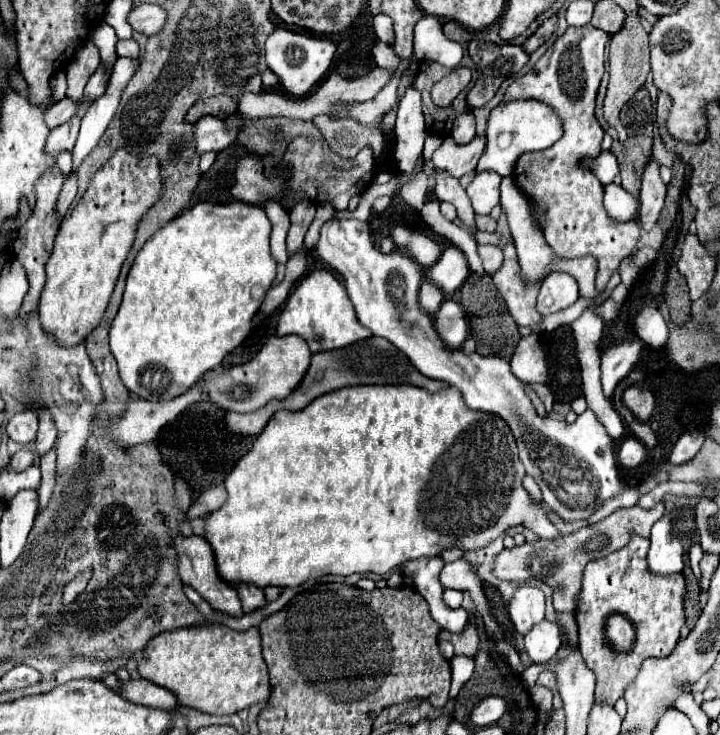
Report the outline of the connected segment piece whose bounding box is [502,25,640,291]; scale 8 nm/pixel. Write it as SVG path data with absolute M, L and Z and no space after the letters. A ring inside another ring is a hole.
M592 25L568 27L566 33L560 35L536 61L536 65L516 79L502 97L502 103L536 99L552 107L562 121L562 137L544 151L524 153L518 157L512 179L522 195L536 205L544 239L556 257L596 257L598 291L606 289L614 269L624 257L632 255L640 239L640 227L636 227L636 223L616 223L606 215L602 205L604 185L586 165L586 161L600 155L600 143L604 137L604 131L594 117L594 103L604 75L604 47L610 37L612 35L608 31Z

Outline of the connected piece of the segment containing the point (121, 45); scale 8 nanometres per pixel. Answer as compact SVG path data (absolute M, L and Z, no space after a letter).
M124 39L124 41L116 43L116 53L118 53L118 57L134 57L134 59L138 59L140 57L140 47L138 47L136 39Z

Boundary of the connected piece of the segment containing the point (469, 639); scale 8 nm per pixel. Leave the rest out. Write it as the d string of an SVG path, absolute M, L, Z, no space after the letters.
M468 625L466 633L462 633L462 637L454 637L452 633L440 631L440 641L450 641L454 645L454 655L474 657L476 651L478 651L478 631L476 631L476 625Z

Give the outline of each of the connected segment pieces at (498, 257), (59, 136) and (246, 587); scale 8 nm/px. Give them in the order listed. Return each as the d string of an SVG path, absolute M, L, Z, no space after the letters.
M478 243L478 255L482 259L482 267L488 275L492 275L502 265L502 249L496 245Z
M82 103L80 105L80 109L78 109L78 113L68 121L68 123L64 123L64 125L60 125L60 127L56 127L56 129L52 129L50 131L50 137L48 137L48 153L52 153L52 155L56 155L58 151L62 151L62 149L68 149L68 151L72 151L72 147L74 147L74 141L76 141L76 137L78 137L78 129L80 129L80 121L82 121L82 117L84 117L84 113L88 111L88 103Z
M238 583L238 585L236 585L236 591L238 591L238 597L240 597L240 601L242 601L244 613L248 613L248 611L252 611L252 609L258 609L258 607L266 605L266 599L264 599L262 589L256 587L256 585Z

